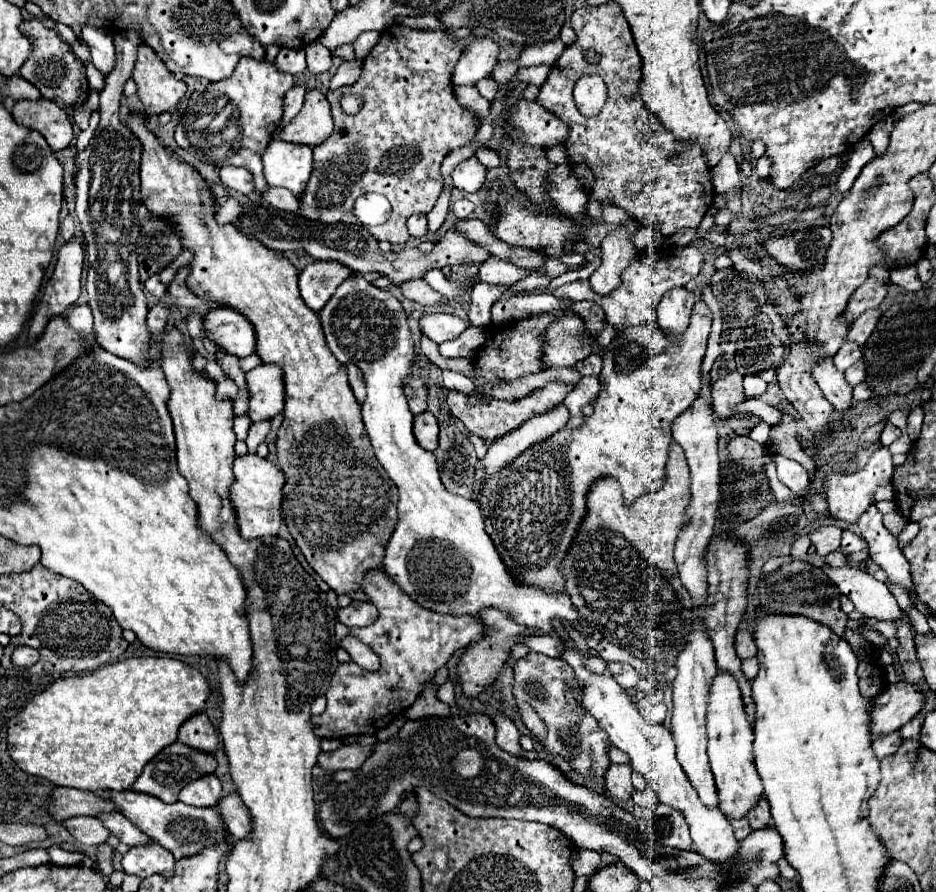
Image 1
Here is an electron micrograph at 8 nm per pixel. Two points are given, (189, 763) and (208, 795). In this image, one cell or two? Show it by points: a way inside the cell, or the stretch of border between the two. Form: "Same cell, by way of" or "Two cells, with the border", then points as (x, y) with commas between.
Two cells, with the border (178, 801), (180, 790), (186, 784), (206, 774), (215, 773)

